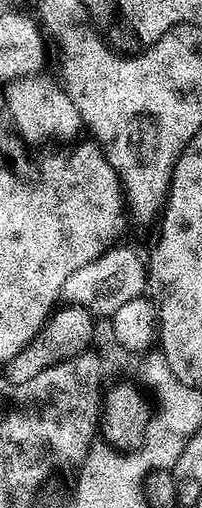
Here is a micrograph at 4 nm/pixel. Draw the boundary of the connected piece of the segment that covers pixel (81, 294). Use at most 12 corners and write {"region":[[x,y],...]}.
{"region":[[107,247],[72,270],[68,306],[112,318],[148,288],[145,261]]}

